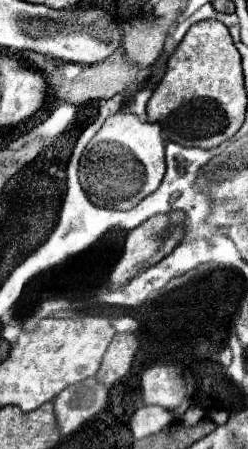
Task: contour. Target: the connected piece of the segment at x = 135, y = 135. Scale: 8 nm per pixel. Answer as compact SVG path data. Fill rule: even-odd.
M131 113L111 115L85 147L79 163L79 179L89 199L99 207L131 209L143 197L157 191L165 175L165 143L159 123L141 121Z

